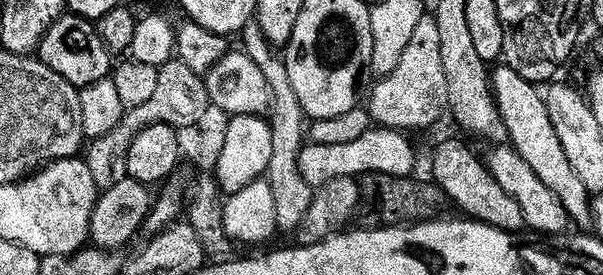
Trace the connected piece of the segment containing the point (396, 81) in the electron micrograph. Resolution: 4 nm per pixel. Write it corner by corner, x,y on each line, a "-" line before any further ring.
425,16
414,28
414,36
402,52
402,60
389,74
383,75
372,90
372,99
366,102
368,115
377,127
385,130
413,132
432,126
443,114
449,113
446,68
442,68
440,37
435,17

